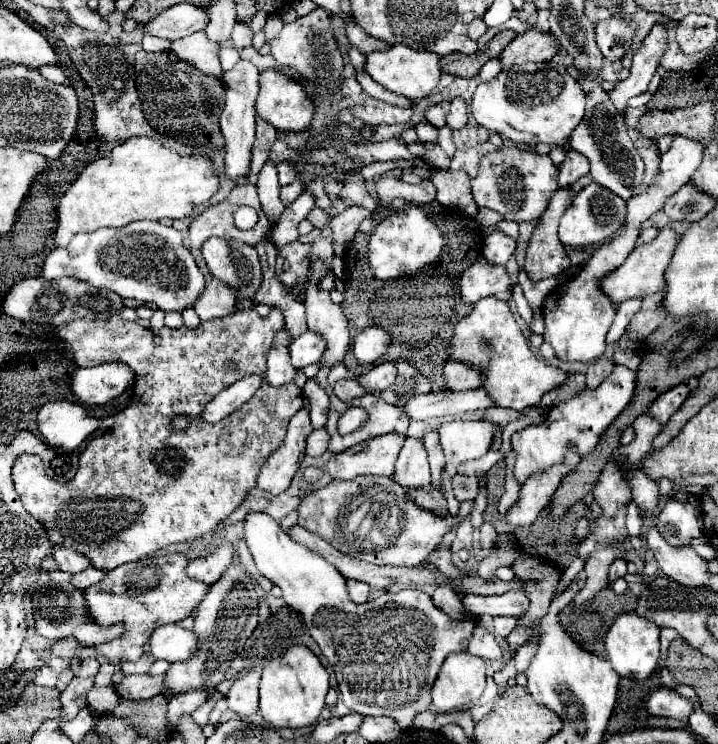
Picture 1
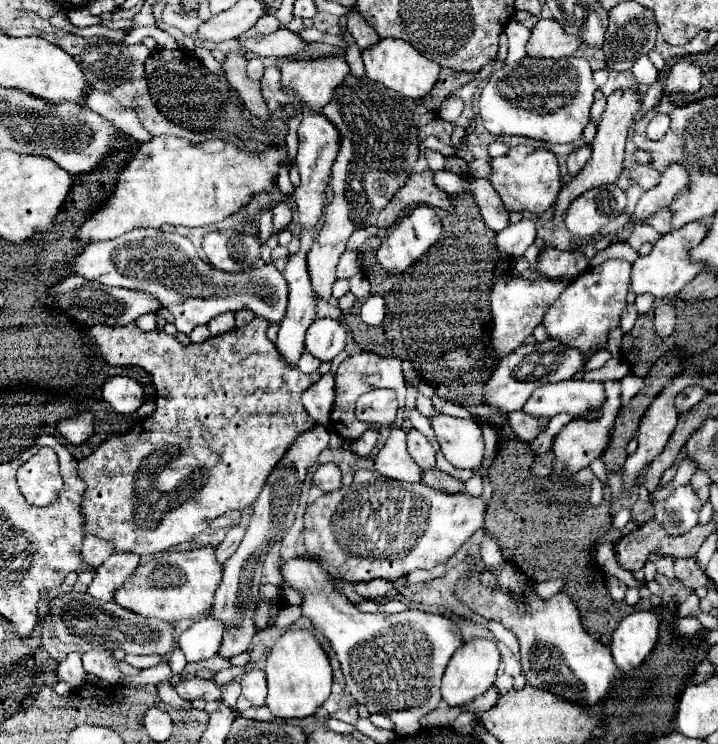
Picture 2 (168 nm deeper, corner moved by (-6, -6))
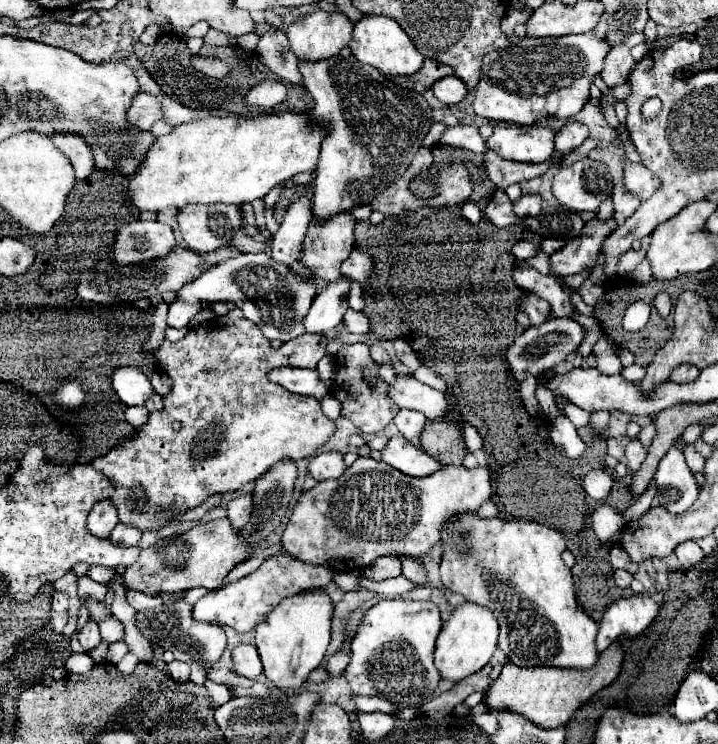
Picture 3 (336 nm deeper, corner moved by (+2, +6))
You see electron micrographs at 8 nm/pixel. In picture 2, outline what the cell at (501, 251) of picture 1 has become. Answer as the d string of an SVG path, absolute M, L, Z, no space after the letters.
M523 218L517 224L507 226L497 234L497 248L509 256L523 256L523 252L533 244L537 236L537 226L533 220Z

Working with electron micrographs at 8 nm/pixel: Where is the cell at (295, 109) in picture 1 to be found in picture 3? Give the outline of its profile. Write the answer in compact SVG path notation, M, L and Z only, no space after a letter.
M313 12L287 28L291 52L297 60L317 62L337 56L351 40L353 22L341 12Z

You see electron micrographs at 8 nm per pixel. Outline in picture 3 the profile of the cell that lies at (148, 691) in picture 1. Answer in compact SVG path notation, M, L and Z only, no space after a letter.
M215 668L207 670L207 680L213 680L213 682L225 684L225 686L243 686L243 684L249 684L245 678L237 676L231 670L215 670Z

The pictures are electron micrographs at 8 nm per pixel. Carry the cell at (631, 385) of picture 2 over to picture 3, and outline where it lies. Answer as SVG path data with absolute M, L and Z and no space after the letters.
M631 364L631 366L627 366L627 368L621 370L621 376L625 380L629 380L629 382L641 382L643 376L645 376L645 368L639 366L639 364Z

